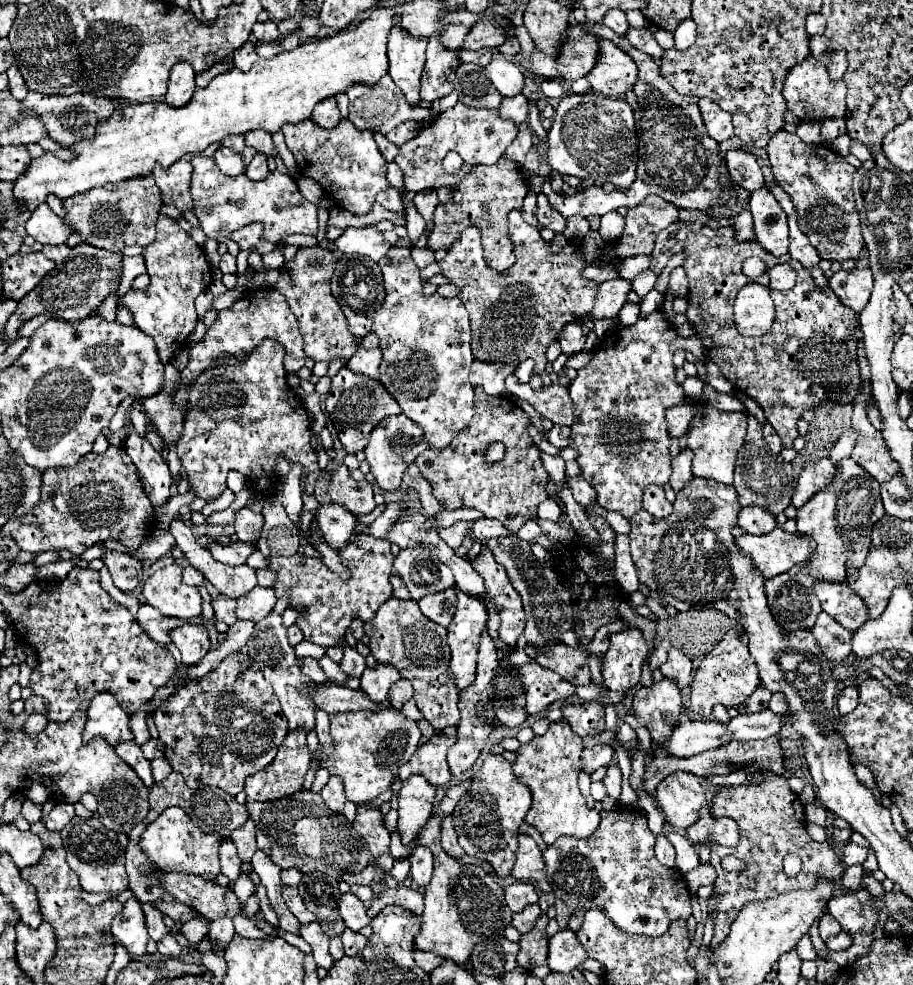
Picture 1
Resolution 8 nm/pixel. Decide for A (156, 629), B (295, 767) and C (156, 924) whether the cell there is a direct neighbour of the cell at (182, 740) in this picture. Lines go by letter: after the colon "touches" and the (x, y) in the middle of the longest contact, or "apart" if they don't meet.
A: apart
B: touches (268, 764)
C: apart

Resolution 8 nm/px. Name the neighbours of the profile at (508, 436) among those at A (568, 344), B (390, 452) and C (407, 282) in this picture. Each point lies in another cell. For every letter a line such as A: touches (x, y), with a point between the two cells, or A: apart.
A: apart
B: touches (420, 454)
C: touches (452, 438)

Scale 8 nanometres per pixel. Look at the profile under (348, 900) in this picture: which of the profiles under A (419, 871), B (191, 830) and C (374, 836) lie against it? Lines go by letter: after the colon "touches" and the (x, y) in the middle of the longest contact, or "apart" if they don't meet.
A: apart
B: apart
C: apart

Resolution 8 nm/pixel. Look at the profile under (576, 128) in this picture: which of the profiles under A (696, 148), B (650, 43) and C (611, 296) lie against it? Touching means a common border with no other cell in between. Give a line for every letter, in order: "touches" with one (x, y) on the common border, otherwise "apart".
A: touches (637, 154)
B: apart
C: apart

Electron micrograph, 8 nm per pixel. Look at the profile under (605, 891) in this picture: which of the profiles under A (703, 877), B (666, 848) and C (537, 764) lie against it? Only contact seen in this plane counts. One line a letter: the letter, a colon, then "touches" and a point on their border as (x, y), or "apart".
A: touches (686, 885)
B: touches (656, 856)
C: touches (580, 837)

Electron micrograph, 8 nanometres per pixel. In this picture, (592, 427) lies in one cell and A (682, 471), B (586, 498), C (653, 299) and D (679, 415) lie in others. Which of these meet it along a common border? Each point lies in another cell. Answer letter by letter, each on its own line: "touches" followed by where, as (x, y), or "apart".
A: touches (670, 469)
B: touches (590, 485)
C: touches (650, 313)
D: touches (665, 417)

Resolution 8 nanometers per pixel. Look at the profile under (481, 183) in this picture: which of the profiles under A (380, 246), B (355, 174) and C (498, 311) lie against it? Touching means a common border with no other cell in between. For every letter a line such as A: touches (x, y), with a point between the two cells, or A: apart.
A: apart
B: apart
C: touches (511, 240)

